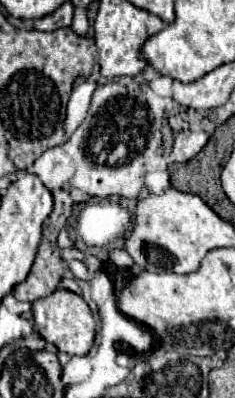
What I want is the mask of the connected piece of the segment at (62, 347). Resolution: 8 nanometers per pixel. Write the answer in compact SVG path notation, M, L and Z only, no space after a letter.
M56 289L52 295L38 299L32 303L32 313L34 313L34 323L38 327L38 333L42 339L48 343L56 345L58 351L68 353L68 355L88 355L88 351L94 345L94 335L96 335L96 321L82 297L78 297L72 291L66 289Z

